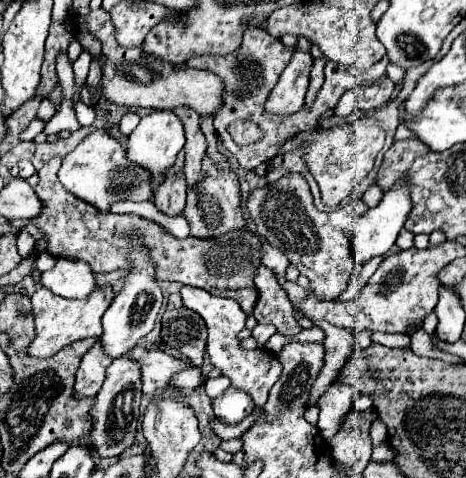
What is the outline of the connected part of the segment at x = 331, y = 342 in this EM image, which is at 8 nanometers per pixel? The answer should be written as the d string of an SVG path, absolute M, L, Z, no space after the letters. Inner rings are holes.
M314 320L314 324L326 332L326 338L322 342L326 348L326 356L324 356L324 366L312 386L310 400L306 406L316 406L320 394L326 392L326 388L336 380L338 370L344 366L346 358L352 354L354 342L356 342L356 336L352 332L348 332L346 328L338 328L328 322L316 322L316 320Z

